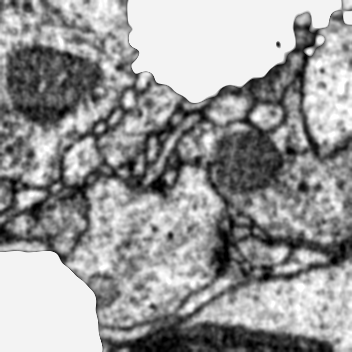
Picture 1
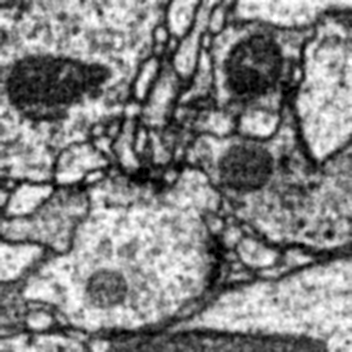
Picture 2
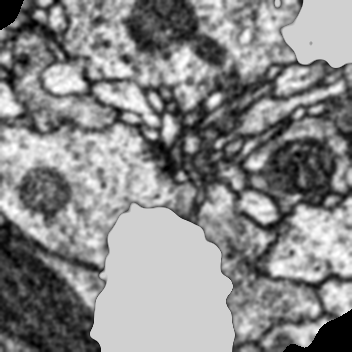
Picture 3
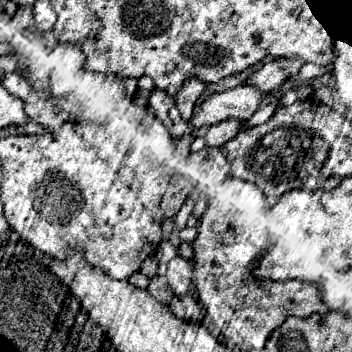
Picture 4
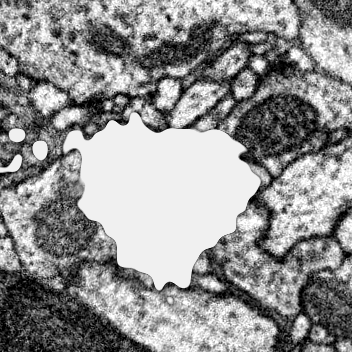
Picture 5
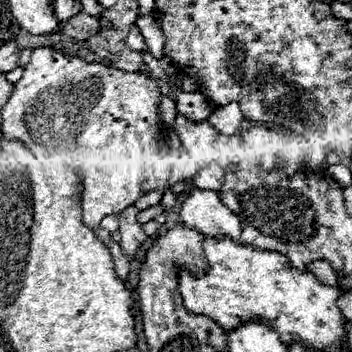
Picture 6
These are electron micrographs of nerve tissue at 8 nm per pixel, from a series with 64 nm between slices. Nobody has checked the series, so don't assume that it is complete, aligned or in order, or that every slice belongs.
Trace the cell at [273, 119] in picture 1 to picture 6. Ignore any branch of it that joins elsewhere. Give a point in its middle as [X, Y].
[203, 211]

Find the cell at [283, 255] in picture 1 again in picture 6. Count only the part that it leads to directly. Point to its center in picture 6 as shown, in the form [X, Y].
[131, 232]

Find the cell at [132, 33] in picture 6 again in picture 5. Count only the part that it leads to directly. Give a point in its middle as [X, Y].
[78, 115]

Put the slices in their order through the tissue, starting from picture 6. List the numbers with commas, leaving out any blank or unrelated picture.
6, 5, 4, 3, 2, 1

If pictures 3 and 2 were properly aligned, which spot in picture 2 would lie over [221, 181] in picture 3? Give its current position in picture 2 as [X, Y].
[202, 143]

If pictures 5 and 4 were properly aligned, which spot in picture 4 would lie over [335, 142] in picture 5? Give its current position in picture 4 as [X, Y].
[332, 184]

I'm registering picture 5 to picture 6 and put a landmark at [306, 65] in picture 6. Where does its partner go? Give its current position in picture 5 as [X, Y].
[181, 2]

